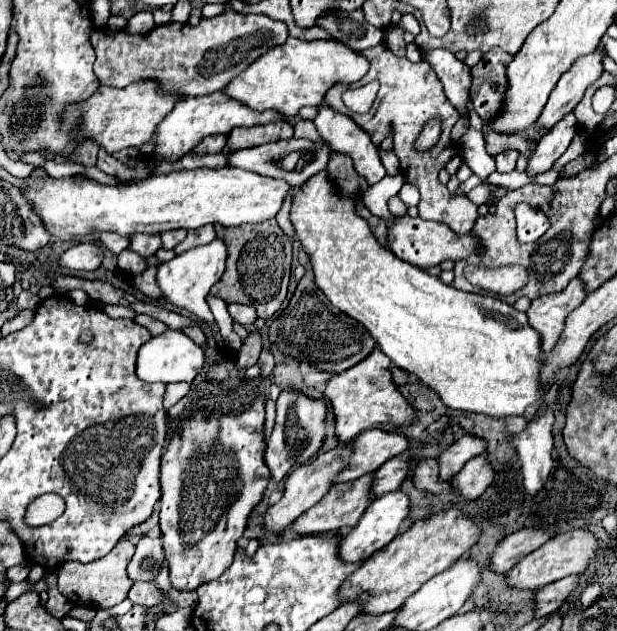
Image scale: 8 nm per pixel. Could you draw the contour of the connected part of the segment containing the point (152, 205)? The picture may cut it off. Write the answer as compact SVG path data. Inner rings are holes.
M196 168L196 170L174 170L170 174L158 174L130 184L100 184L92 178L66 176L66 178L26 178L28 184L20 186L22 196L40 216L44 228L58 240L72 242L88 236L90 232L116 232L120 236L142 234L162 234L174 228L200 228L206 224L222 226L240 226L248 222L264 222L276 216L282 206L282 200L290 192L290 186L284 180L266 178L242 168Z

